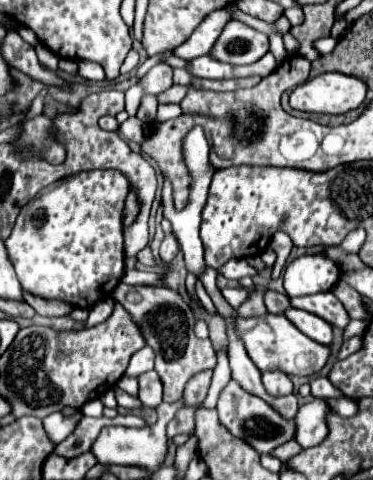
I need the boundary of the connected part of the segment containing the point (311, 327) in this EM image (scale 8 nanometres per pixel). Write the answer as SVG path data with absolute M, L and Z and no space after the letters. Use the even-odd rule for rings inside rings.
M290 307L284 315L310 339L314 339L322 345L332 343L332 325L328 325L324 319L308 313L308 311L302 311L302 309L294 309L294 307Z

